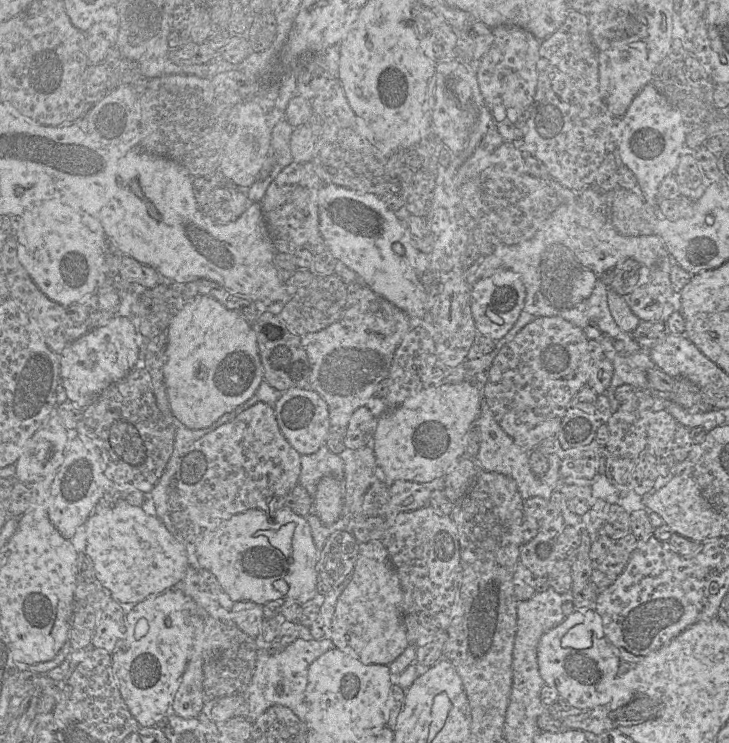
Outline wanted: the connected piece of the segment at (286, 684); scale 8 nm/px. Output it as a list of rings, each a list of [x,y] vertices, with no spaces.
[[[298,637],[291,644],[287,645],[283,651],[271,655],[263,648],[264,643],[267,642],[258,642],[256,666],[252,680],[245,690],[245,701],[236,710],[235,716],[242,716],[253,724],[269,707],[279,704],[291,709],[303,723],[303,719],[305,720],[305,691],[309,666],[319,656],[333,648],[334,644],[330,638],[312,639],[308,641]]]

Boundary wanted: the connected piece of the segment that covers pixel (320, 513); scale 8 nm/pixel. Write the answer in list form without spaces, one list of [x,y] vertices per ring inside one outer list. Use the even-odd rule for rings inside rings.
[[[325,476],[317,484],[312,513],[315,513],[325,525],[333,526],[341,517],[343,498],[343,480]]]

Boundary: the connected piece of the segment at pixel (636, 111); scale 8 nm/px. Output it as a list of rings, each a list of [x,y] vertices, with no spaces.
[[[649,83],[633,99],[623,121],[624,131],[618,145],[619,161],[634,173],[644,201],[650,206],[657,206],[662,180],[669,174],[675,174],[685,153],[686,134],[682,114]]]

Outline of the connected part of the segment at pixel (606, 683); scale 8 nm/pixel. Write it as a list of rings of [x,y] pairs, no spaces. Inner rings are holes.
[[[588,608],[576,610],[541,637],[537,648],[537,661],[545,684],[555,688],[574,708],[585,710],[609,701],[610,688],[618,676],[621,659],[605,637],[602,618],[595,608]]]

